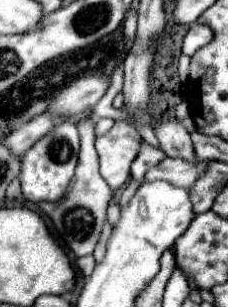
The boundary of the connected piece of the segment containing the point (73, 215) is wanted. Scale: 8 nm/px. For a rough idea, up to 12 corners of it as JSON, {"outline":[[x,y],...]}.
{"outline":[[93,117],[77,121],[79,163],[67,193],[43,201],[61,241],[93,253],[111,199]]}

